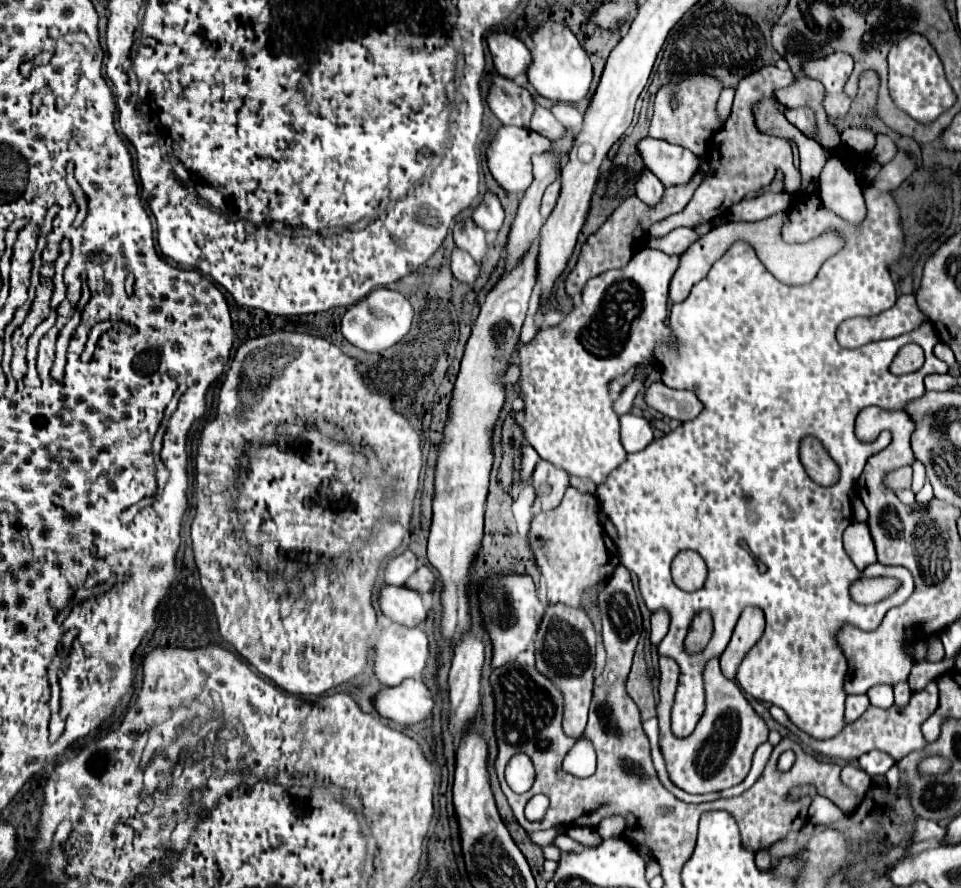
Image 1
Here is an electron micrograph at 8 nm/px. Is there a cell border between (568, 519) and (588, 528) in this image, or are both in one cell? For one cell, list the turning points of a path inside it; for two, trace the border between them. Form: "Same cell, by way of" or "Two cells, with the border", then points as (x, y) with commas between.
Same cell, by way of (578, 522)

